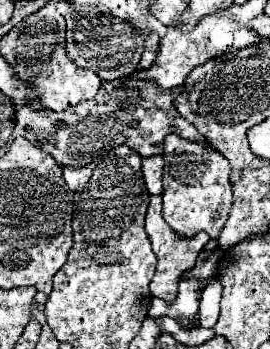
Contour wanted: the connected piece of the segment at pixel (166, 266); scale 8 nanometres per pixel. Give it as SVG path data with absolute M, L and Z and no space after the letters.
M153 195L149 199L145 229L147 229L147 235L149 235L151 243L153 243L153 253L157 255L157 271L155 271L155 277L151 281L151 295L159 297L163 301L173 301L175 295L177 295L177 283L179 283L183 271L187 271L187 269L191 269L195 265L197 253L207 245L209 235L207 233L197 233L195 237L181 237L179 233L173 233L173 229L163 219L161 195Z

